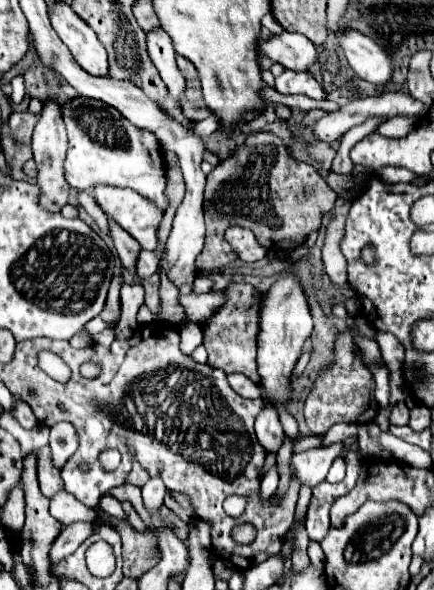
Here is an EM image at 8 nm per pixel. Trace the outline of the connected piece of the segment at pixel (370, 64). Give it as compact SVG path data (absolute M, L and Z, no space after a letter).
M344 31L336 39L360 79L374 85L386 85L392 79L392 57L374 39L358 31Z

